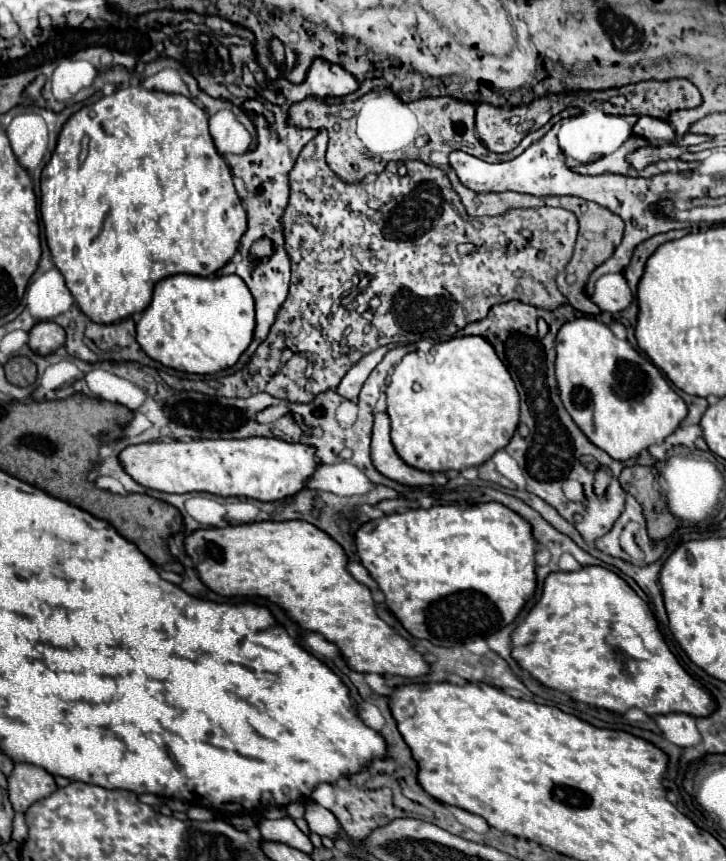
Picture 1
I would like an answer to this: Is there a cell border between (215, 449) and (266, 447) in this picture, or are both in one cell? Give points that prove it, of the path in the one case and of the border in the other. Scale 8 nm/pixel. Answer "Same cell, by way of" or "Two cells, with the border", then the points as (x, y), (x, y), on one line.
Same cell, by way of (249, 448)

